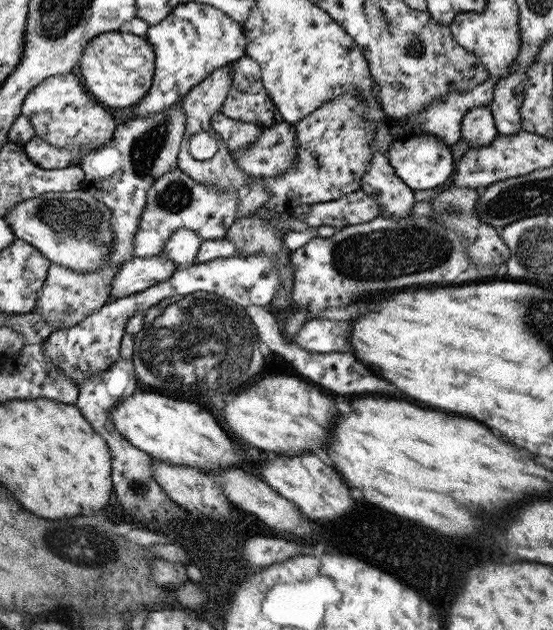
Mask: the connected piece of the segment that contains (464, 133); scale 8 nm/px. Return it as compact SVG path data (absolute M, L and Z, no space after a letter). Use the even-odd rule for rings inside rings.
M490 107L469 110L462 119L461 137L470 148L486 147L497 138L498 129Z

